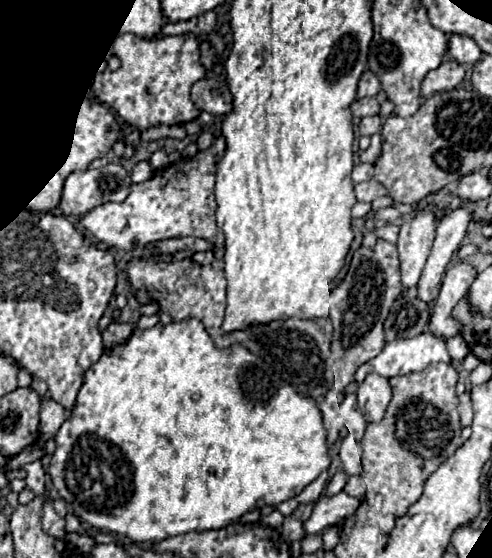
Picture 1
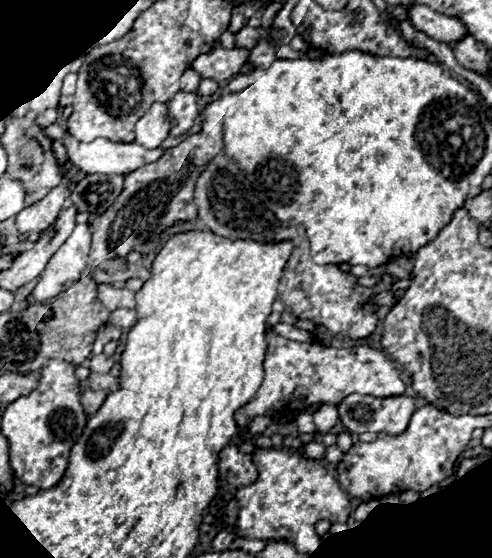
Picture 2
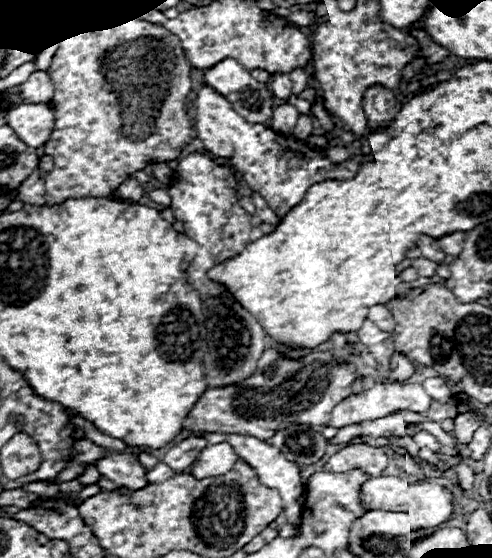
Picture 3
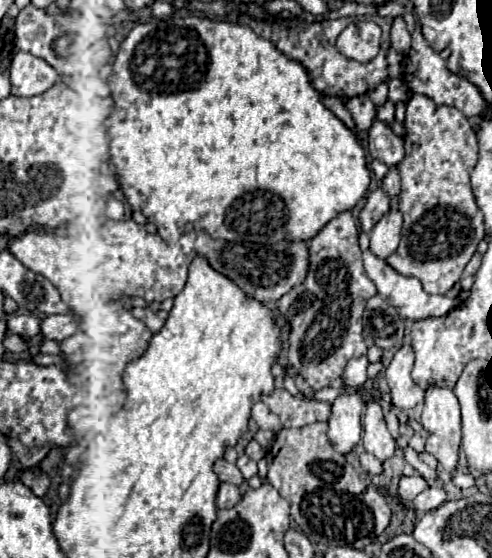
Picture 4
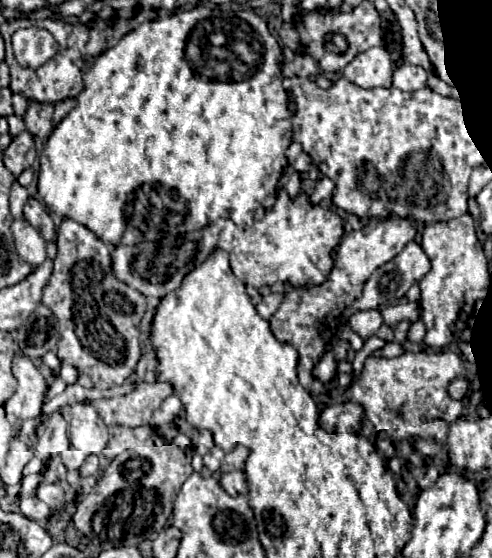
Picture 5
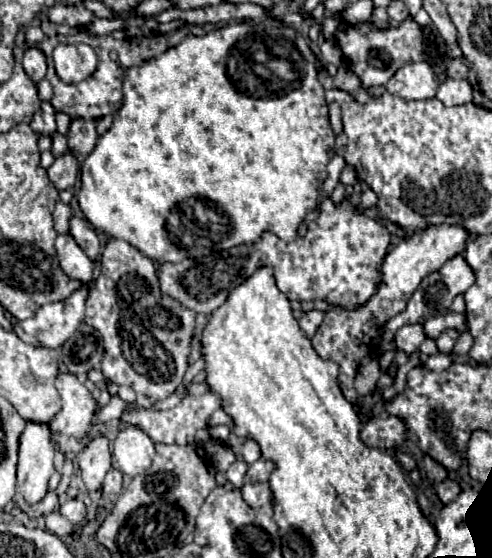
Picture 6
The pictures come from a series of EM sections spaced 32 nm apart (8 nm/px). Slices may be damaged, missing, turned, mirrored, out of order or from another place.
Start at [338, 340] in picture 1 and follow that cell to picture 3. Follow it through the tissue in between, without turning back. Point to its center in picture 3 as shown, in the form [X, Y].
[282, 391]

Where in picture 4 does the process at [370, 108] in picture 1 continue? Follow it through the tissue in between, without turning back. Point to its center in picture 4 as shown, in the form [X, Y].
[226, 472]

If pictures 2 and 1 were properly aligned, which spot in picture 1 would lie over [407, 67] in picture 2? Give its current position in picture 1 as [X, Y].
[163, 529]

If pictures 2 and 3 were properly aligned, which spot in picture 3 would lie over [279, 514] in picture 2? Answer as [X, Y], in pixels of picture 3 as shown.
[374, 40]

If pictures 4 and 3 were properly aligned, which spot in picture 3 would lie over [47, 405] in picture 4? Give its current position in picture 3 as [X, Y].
[357, 70]

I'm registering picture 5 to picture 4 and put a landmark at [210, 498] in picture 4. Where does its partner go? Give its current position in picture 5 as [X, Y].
[251, 487]

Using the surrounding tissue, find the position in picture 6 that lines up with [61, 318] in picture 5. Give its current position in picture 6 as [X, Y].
[105, 333]

